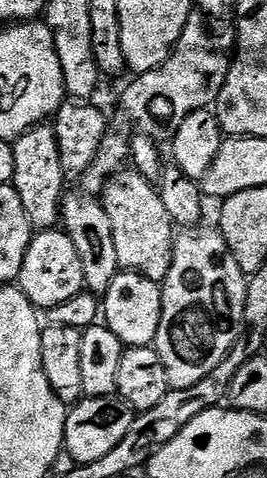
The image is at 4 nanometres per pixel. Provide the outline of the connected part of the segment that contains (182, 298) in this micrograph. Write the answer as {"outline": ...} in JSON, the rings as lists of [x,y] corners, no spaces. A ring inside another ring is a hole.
{"outline":[[[206,227],[175,235],[172,266],[161,281],[160,330],[153,347],[164,362],[171,389],[195,386],[216,370],[226,361],[242,330],[248,277],[236,266],[236,258],[232,258],[217,227]]]}

